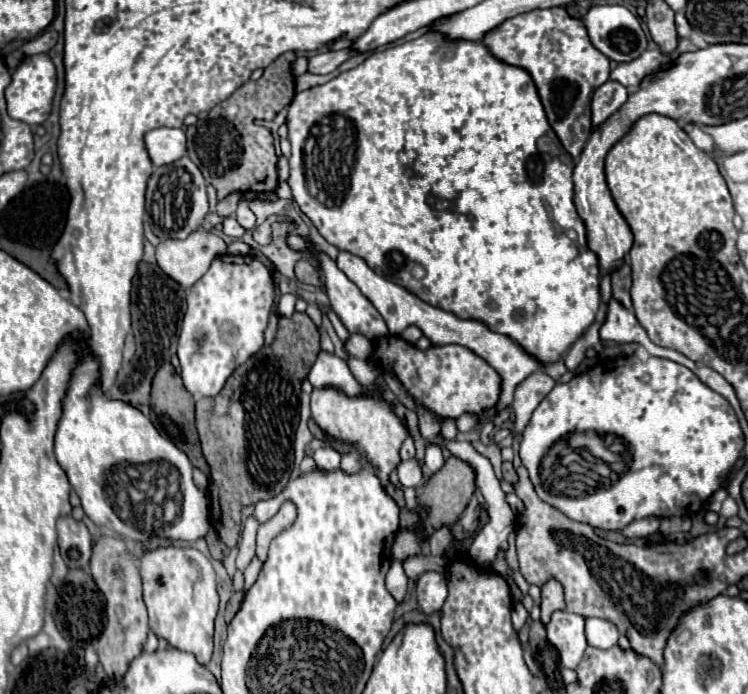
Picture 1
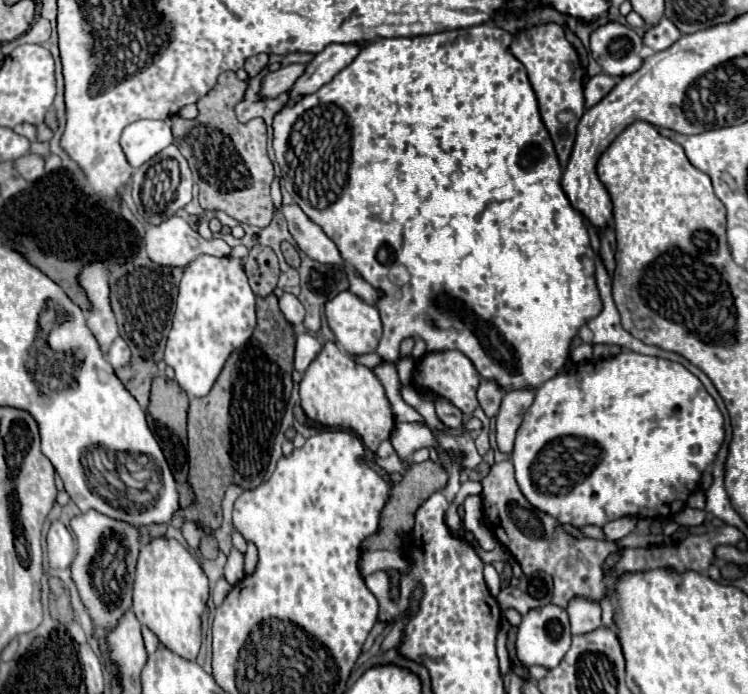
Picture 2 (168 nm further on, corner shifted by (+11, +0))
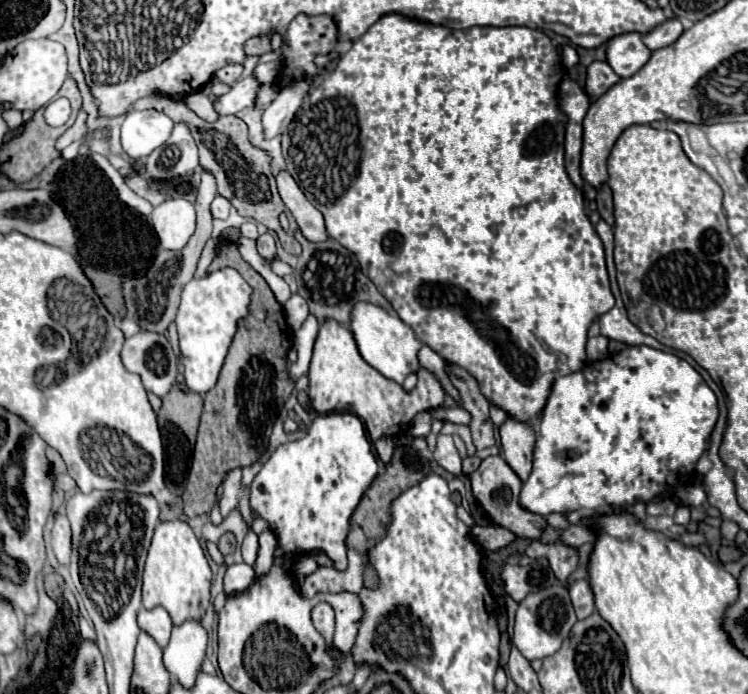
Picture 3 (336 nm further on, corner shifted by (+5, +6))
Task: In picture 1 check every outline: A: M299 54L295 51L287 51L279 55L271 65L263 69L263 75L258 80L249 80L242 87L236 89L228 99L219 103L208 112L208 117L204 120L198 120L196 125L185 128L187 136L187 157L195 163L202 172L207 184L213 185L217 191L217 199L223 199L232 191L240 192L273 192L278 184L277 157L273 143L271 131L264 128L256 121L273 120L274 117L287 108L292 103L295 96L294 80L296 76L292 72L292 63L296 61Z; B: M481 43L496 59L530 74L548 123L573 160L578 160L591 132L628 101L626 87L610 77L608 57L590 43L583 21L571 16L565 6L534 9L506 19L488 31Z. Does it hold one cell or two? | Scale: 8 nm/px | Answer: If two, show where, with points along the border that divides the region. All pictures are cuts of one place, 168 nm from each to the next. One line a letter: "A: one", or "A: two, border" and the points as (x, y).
A: one
B: two, border (610, 77), (591, 97), (590, 128), (592, 130)

